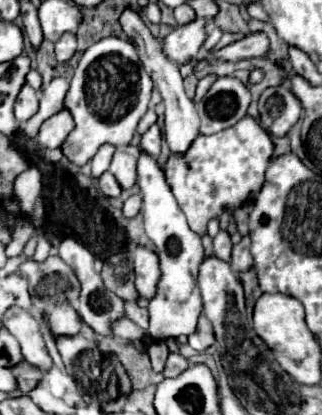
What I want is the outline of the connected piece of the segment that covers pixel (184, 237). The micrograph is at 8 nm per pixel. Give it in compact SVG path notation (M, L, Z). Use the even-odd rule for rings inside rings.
M141 152L137 160L137 184L141 188L143 196L143 220L145 220L145 232L153 240L159 252L159 262L161 262L161 282L157 286L155 298L149 302L149 314L151 314L151 326L147 334L153 340L167 340L167 338L177 338L181 334L193 334L197 326L197 318L201 314L201 292L197 286L197 270L199 264L205 256L201 238L195 234L183 210L179 208L171 186L167 184L165 170L157 164L157 160L151 154Z

